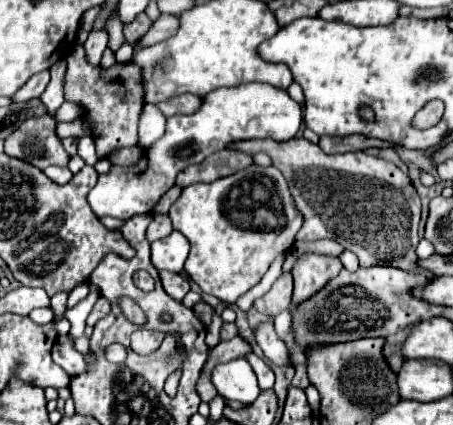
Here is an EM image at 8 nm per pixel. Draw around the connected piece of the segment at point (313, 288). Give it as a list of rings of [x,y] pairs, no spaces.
[[[302,254],[292,268],[292,276],[294,276],[292,308],[298,306],[298,302],[310,298],[310,294],[318,292],[340,270],[342,270],[342,262],[338,256]]]

